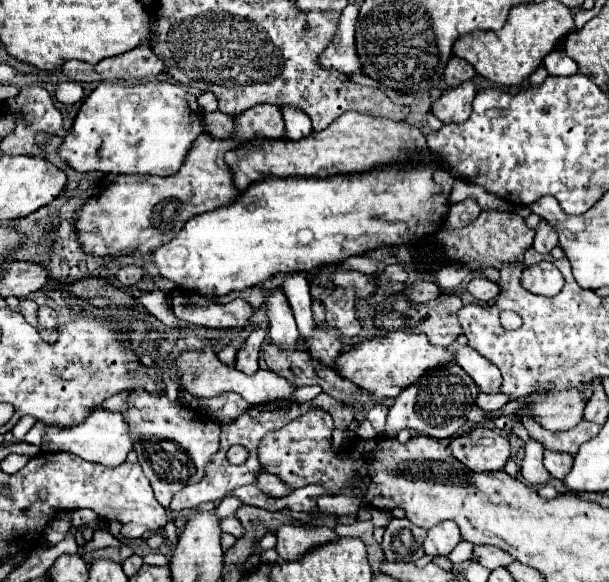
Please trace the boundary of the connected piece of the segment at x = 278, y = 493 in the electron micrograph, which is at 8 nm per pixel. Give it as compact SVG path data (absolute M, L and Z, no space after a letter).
M265 470L259 472L257 476L257 486L267 494L267 496L273 496L273 498L283 498L283 496L289 496L293 492L291 486L283 484L283 480L277 480L275 474L269 474Z

